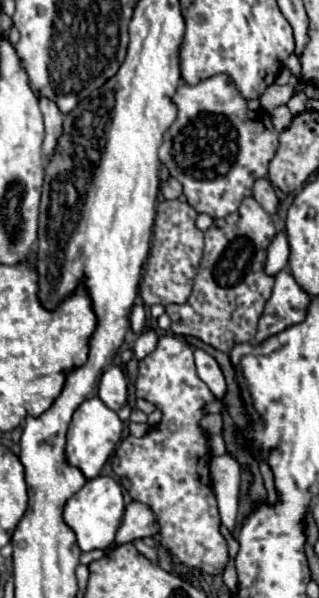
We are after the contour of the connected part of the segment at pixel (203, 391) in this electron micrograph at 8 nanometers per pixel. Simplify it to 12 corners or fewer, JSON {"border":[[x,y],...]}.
{"border":[[163,335],[137,397],[163,413],[111,461],[155,513],[173,565],[229,561],[199,423],[215,401]]}

